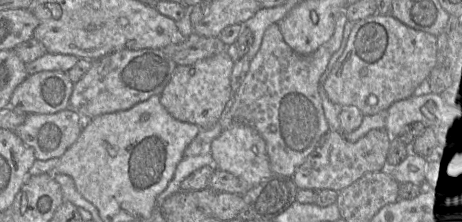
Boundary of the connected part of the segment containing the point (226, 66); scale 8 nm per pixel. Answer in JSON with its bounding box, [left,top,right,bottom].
[160,52,234,129]

